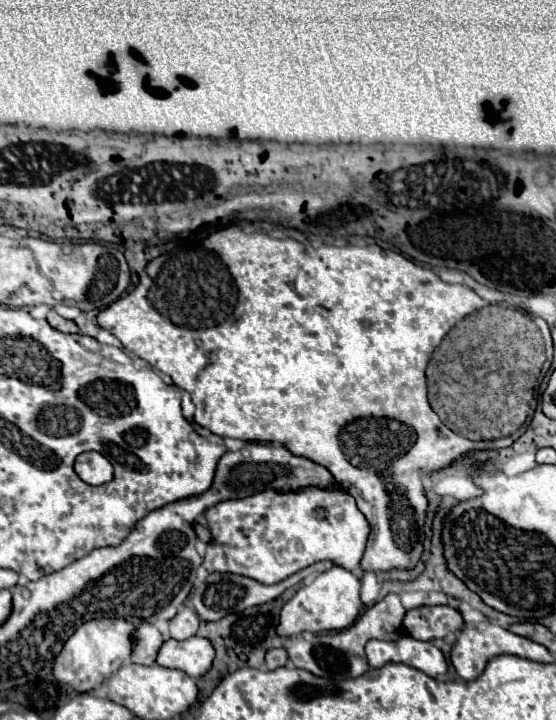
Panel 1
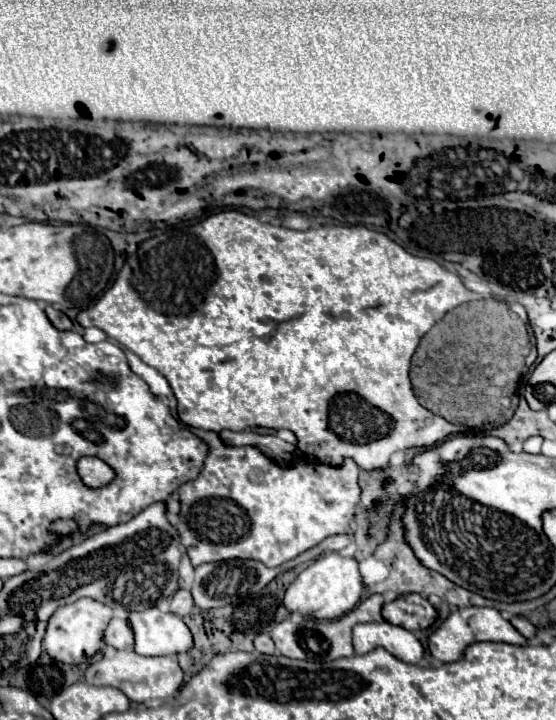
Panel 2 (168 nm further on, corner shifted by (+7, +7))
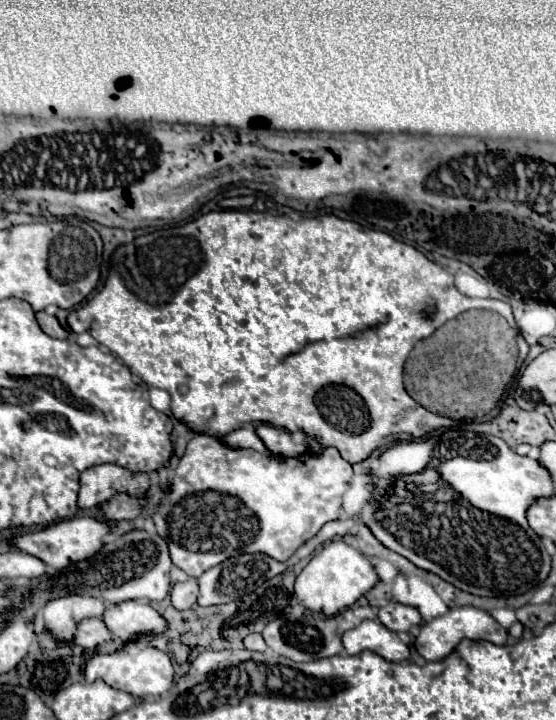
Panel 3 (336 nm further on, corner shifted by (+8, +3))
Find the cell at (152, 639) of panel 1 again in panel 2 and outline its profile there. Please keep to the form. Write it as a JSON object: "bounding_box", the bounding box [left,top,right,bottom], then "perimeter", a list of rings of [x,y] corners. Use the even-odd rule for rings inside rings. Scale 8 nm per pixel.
{"bounding_box":[104,616,134,650],"perimeter":[[[114,616],[110,620],[108,628],[104,630],[104,642],[108,646],[118,648],[118,650],[134,646],[134,636],[132,636],[132,630],[130,630],[126,616]]]}

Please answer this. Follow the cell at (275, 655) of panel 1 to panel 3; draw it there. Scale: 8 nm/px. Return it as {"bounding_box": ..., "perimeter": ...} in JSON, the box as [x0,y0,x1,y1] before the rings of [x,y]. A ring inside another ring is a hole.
{"bounding_box":[243,634,267,652],"perimeter":[[[251,634],[243,642],[245,642],[247,650],[255,650],[255,652],[265,652],[267,650],[267,644],[265,644],[265,640],[263,640],[261,634]]]}

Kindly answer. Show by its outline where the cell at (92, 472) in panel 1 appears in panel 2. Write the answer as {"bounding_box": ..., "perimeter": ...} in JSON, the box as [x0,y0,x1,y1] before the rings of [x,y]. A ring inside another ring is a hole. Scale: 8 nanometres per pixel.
{"bounding_box":[78,458,116,488],"perimeter":[[[80,458],[78,474],[90,488],[102,488],[116,476],[114,470],[100,458]]]}

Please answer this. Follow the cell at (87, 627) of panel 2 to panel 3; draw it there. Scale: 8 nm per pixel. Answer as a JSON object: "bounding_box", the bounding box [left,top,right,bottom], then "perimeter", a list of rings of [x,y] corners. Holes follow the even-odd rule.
{"bounding_box":[43,596,105,646],"perimeter":[[[67,596],[63,600],[53,600],[43,606],[43,630],[47,630],[61,646],[75,646],[73,638],[77,626],[85,618],[103,616],[105,604],[89,596]]]}

